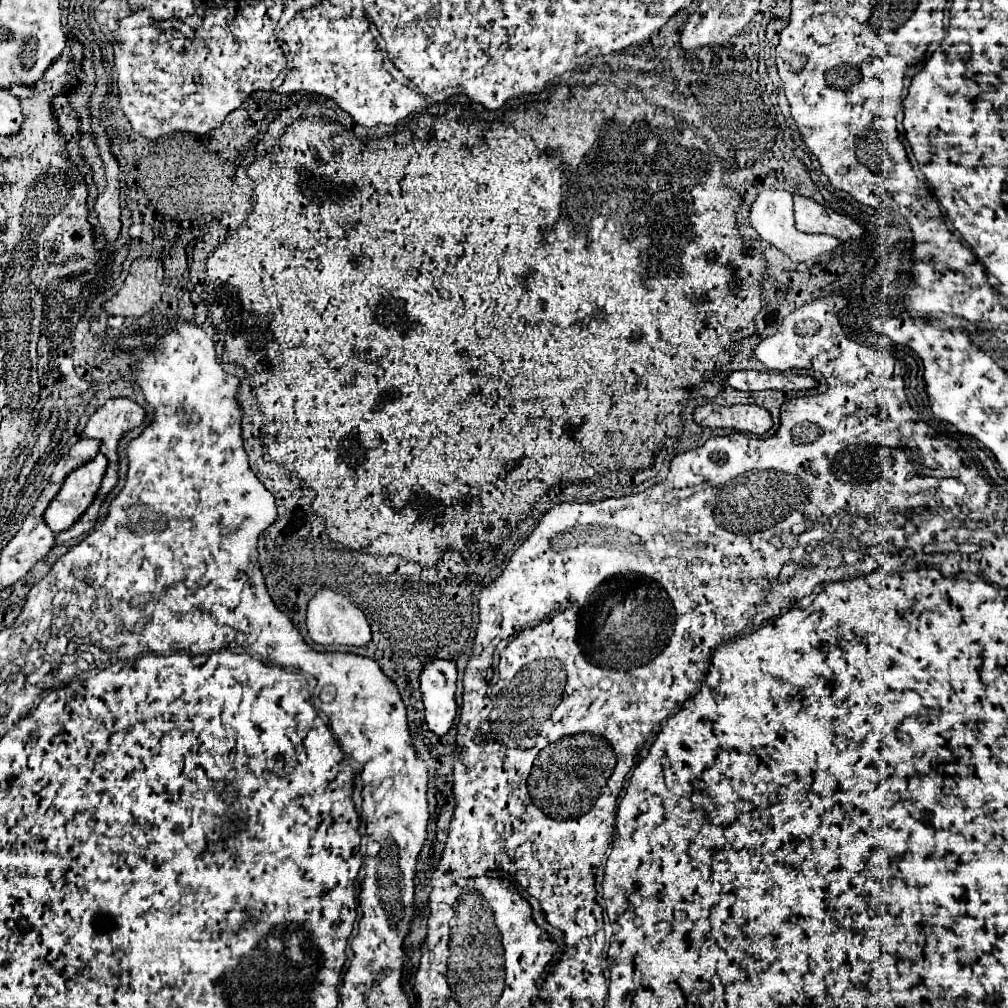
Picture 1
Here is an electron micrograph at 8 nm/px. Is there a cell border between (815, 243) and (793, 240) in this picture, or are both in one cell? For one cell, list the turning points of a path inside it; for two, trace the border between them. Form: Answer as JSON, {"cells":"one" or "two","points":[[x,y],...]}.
{"cells":"one","points":[[804,241]]}

